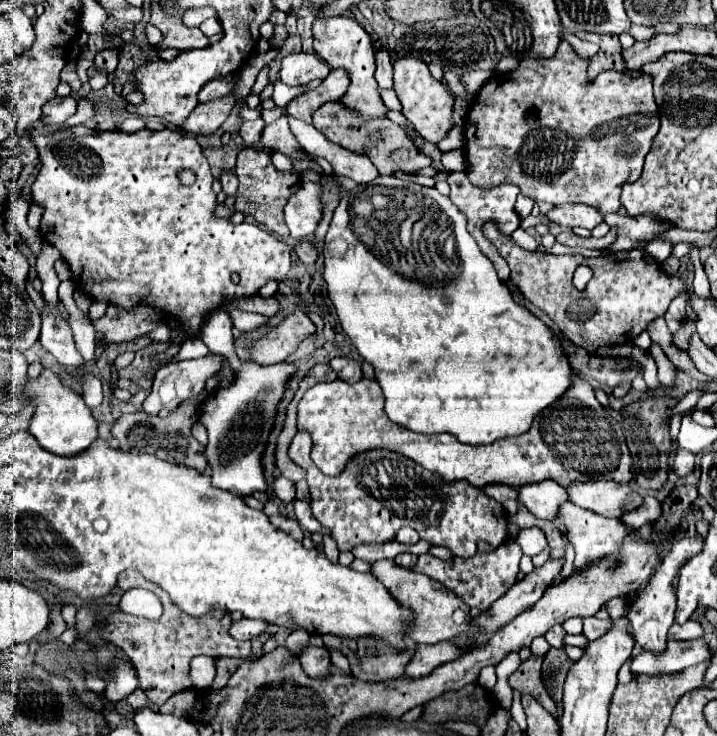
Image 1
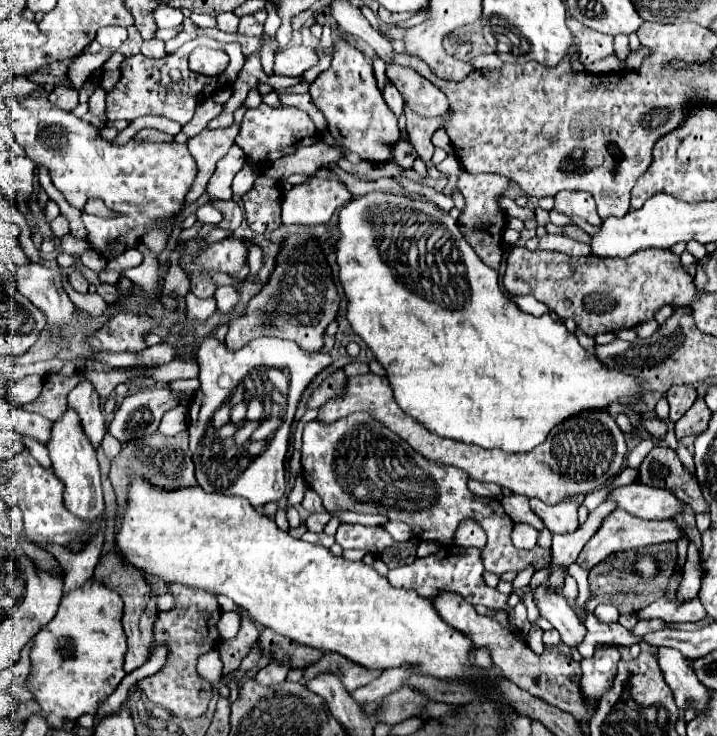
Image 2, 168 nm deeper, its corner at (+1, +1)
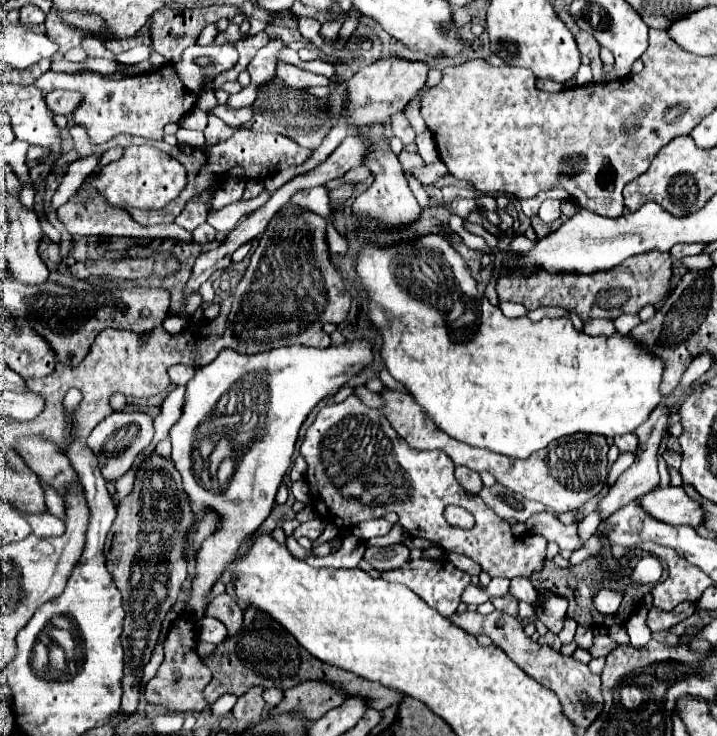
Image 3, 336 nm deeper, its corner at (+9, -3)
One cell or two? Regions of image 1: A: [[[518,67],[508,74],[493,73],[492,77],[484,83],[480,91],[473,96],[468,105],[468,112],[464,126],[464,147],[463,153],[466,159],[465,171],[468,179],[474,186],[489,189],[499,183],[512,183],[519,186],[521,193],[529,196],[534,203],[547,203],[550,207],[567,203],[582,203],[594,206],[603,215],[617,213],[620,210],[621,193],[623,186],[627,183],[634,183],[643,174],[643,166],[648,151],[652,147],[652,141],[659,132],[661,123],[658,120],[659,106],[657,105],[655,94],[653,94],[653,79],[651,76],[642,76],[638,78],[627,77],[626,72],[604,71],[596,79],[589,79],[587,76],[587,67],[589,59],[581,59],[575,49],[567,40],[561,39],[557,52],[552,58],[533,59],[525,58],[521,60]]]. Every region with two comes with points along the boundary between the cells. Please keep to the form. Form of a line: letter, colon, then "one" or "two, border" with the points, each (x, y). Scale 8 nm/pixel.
A: one

